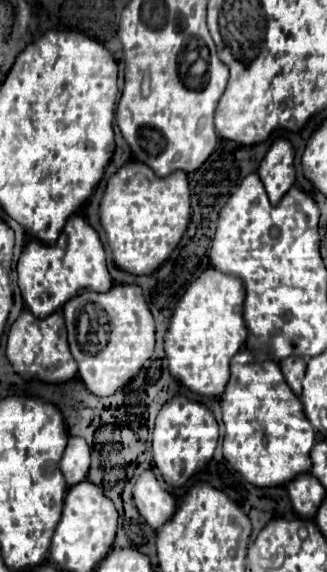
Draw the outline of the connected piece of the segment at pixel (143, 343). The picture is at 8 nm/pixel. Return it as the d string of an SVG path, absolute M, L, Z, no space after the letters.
M114 284L108 292L82 292L68 300L62 308L66 328L68 328L68 342L74 360L78 362L78 374L82 382L88 386L90 392L96 396L110 396L126 382L130 382L138 370L144 366L148 358L152 358L154 350L154 318L152 312L142 296L142 288L138 284Z

